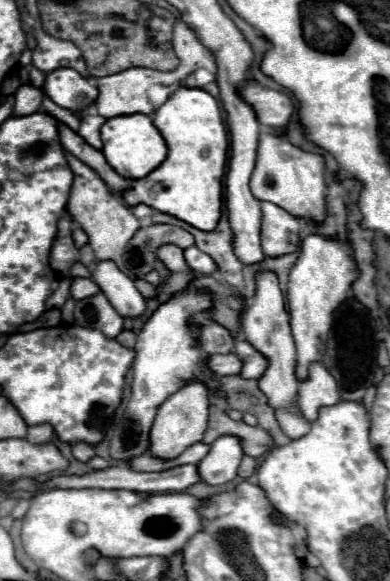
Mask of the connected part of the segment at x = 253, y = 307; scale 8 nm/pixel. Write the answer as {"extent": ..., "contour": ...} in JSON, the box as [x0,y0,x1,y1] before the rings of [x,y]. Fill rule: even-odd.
{"extent":[242,269,310,439],"contour":[[[258,269],[254,273],[254,279],[256,279],[256,293],[244,311],[242,331],[244,331],[244,337],[250,343],[254,343],[254,347],[258,347],[258,351],[266,351],[266,355],[270,355],[270,371],[266,371],[266,375],[262,375],[260,389],[266,393],[270,405],[274,407],[282,431],[290,439],[298,439],[298,437],[306,435],[306,431],[310,429],[310,423],[306,423],[306,419],[298,419],[298,411],[294,411],[294,407],[290,407],[290,403],[294,403],[296,391],[298,391],[296,347],[294,347],[294,339],[292,339],[292,331],[290,331],[290,315],[286,311],[284,297],[278,287],[278,275],[274,271]]]}

